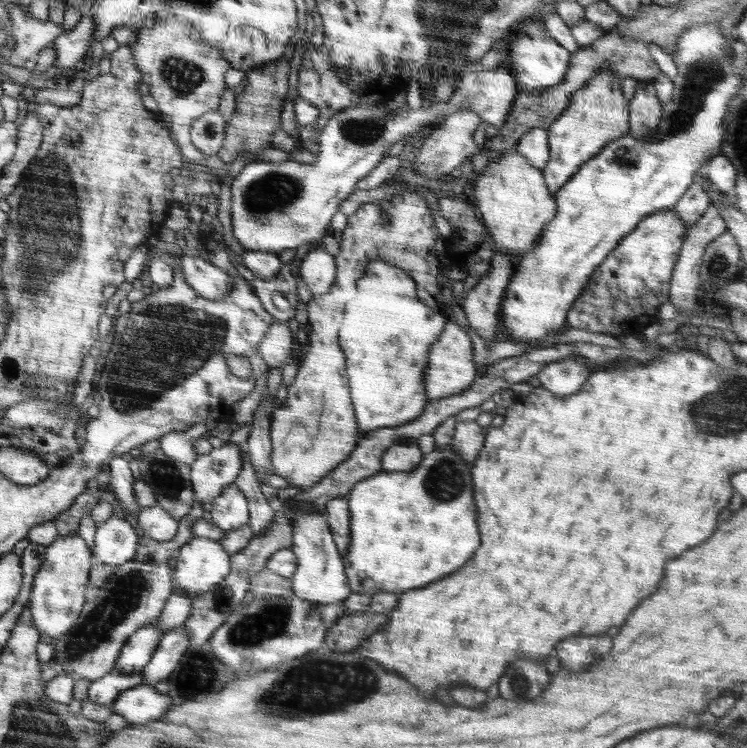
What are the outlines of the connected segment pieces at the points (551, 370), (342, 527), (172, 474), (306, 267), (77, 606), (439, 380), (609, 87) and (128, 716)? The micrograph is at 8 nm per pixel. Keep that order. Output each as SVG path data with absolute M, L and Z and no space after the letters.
M568 357L544 366L536 376L545 390L557 396L570 396L580 391L591 373L584 358Z
M347 495L336 496L325 506L324 516L328 519L332 537L338 548L339 555L346 556L350 544L349 503Z
M160 449L137 460L137 477L152 488L157 504L177 520L186 516L195 504L190 465L168 458Z
M322 248L309 252L303 259L298 276L304 280L313 296L326 293L336 278L335 256Z
M79 532L59 536L47 545L46 554L36 571L29 593L29 614L33 626L43 638L50 641L66 635L80 617L85 599L85 589L89 585L90 562L93 557L84 538Z
M448 321L440 338L428 350L428 370L424 374L427 396L431 401L436 401L451 395L461 394L478 376L476 365L474 365L474 346L470 336L466 333L465 328Z
M610 65L602 66L600 73L572 94L569 106L547 131L551 156L543 169L543 178L553 197L580 166L596 157L610 142L629 132L629 101L624 97L614 71L608 68Z
M146 684L124 690L110 705L112 712L122 715L130 725L156 721L172 708L172 697L160 693L154 685Z

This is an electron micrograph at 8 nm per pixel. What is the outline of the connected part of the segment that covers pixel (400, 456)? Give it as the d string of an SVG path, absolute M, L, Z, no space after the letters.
M406 440L388 447L382 456L382 471L413 471L422 460L424 453L418 447L418 440Z

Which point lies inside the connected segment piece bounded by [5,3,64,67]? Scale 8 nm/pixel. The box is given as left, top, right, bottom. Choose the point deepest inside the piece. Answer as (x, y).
(32, 35)

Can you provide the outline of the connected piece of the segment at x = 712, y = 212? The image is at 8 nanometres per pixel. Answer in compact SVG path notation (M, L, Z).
M710 204L709 207L702 213L702 217L696 221L687 230L686 236L684 238L683 246L678 258L676 261L674 270L672 272L672 278L670 280L670 301L674 304L675 308L678 311L678 315L683 316L684 318L694 317L695 306L697 304L696 294L698 288L700 288L700 279L698 278L698 272L701 268L701 262L703 260L706 248L712 240L716 240L723 232L726 232L726 223L724 219L720 217L720 209L716 205Z

